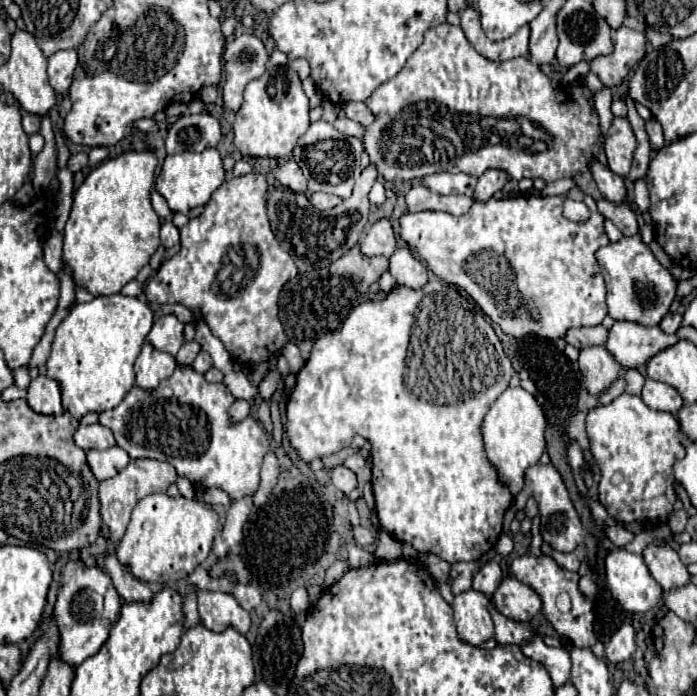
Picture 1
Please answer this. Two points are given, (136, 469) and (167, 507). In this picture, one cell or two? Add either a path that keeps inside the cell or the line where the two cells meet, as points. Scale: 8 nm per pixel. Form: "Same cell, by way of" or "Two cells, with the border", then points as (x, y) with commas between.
Two cells, with the border (118, 543), (123, 539), (127, 531), (131, 512), (139, 503), (139, 500), (151, 494), (166, 493)

